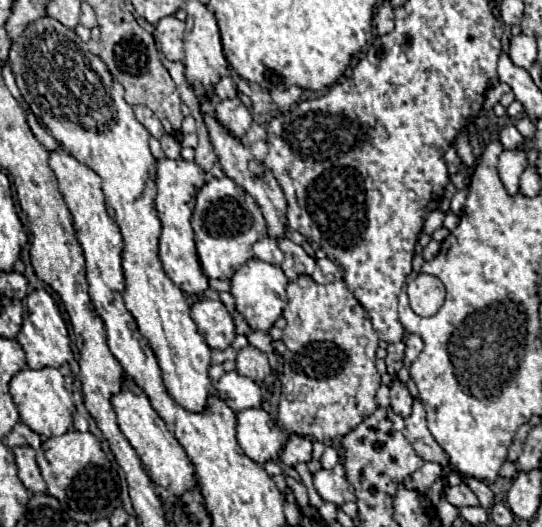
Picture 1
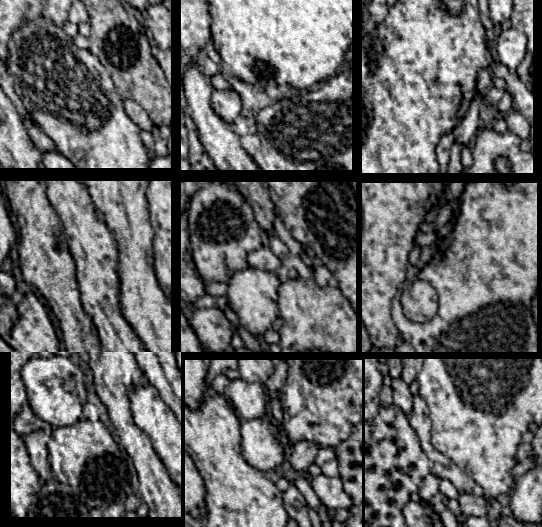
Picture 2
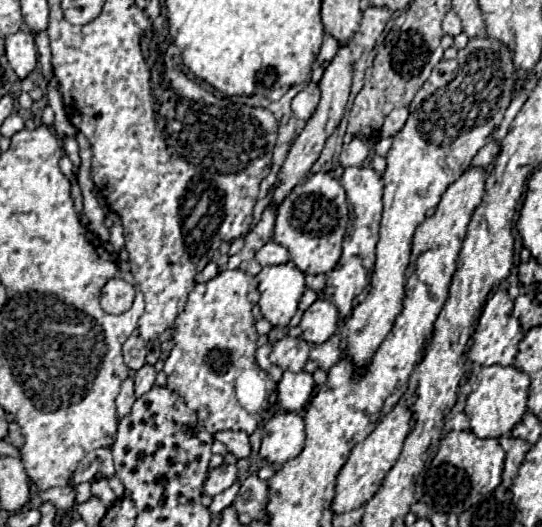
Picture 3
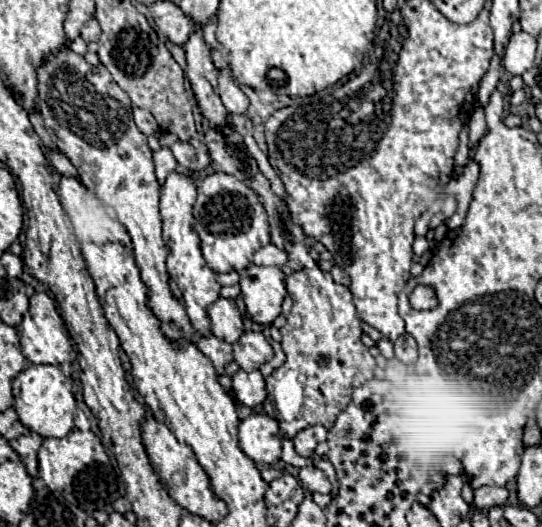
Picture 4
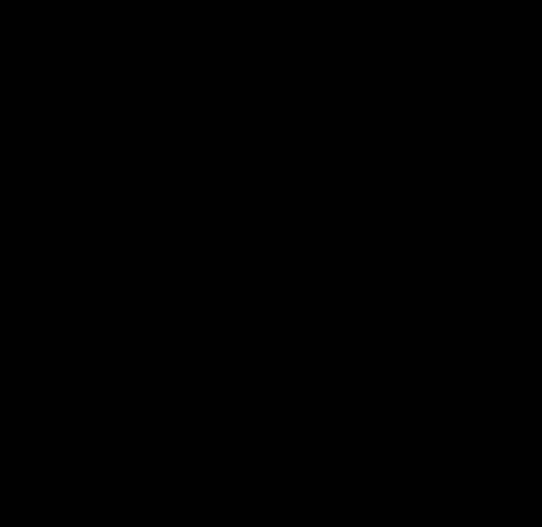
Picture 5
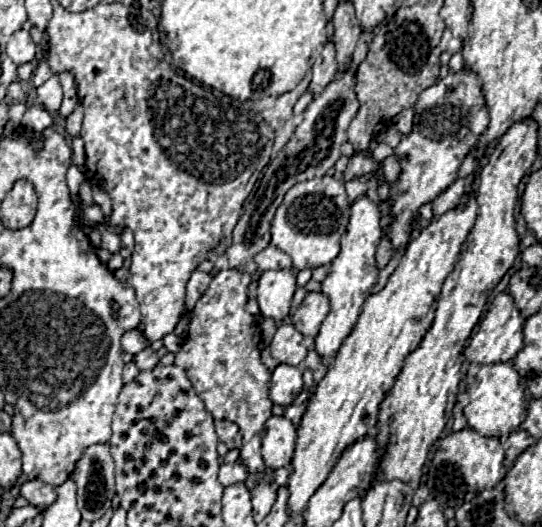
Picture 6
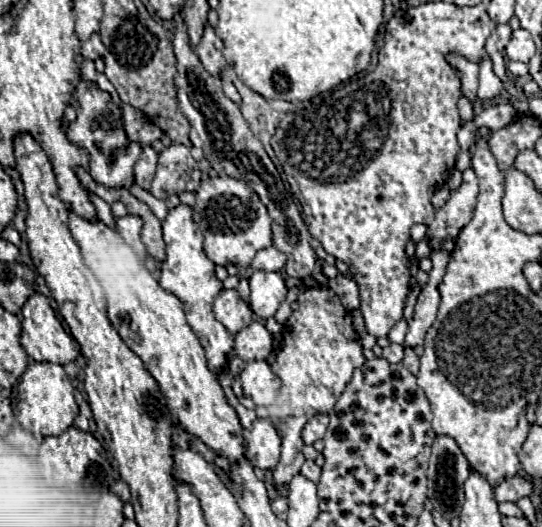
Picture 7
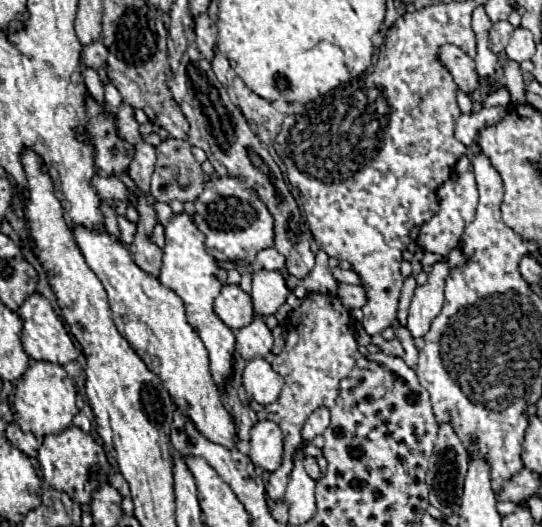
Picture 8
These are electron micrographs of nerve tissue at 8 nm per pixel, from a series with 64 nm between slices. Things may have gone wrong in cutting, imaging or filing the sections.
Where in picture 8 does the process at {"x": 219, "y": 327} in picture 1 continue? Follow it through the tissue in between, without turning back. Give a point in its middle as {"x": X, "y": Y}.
{"x": 233, "y": 304}

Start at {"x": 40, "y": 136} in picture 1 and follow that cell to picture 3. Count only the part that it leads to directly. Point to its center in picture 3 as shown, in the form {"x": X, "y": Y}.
{"x": 482, "y": 159}

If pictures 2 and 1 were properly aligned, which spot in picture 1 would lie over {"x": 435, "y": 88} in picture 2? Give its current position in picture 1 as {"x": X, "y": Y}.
{"x": 445, "y": 91}

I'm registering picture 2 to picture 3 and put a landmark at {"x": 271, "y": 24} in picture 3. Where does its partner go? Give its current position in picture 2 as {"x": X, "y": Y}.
{"x": 260, "y": 18}

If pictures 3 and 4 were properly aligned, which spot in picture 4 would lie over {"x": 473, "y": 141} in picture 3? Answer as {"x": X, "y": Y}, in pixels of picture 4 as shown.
{"x": 68, "y": 141}

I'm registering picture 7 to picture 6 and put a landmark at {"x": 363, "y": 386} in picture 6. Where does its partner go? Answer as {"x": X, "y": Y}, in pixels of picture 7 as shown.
{"x": 178, "y": 386}

